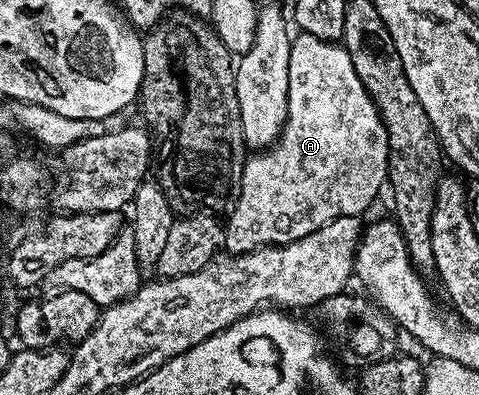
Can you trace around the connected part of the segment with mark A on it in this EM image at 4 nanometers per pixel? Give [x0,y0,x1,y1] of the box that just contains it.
[223,32,388,254]

